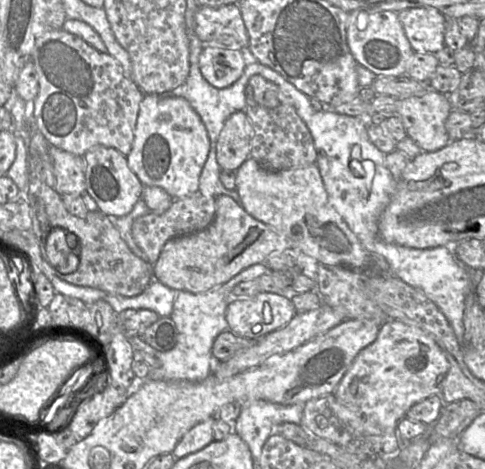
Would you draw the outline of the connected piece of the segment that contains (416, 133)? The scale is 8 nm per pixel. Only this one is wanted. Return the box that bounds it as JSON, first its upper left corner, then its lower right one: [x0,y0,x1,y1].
[396,91,452,152]

